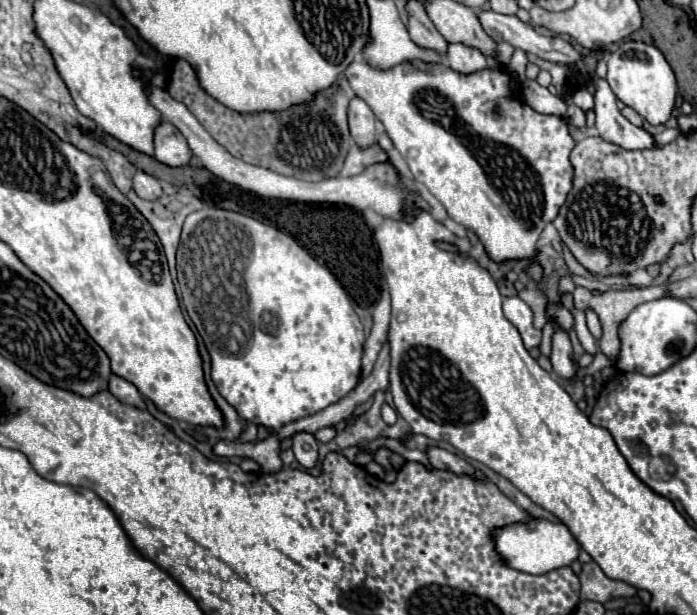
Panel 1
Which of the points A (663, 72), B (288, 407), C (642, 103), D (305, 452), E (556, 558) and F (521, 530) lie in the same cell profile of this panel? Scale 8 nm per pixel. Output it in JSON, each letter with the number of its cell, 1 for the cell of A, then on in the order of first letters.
{"A":1,"B":2,"C":1,"D":3,"E":4,"F":4}

